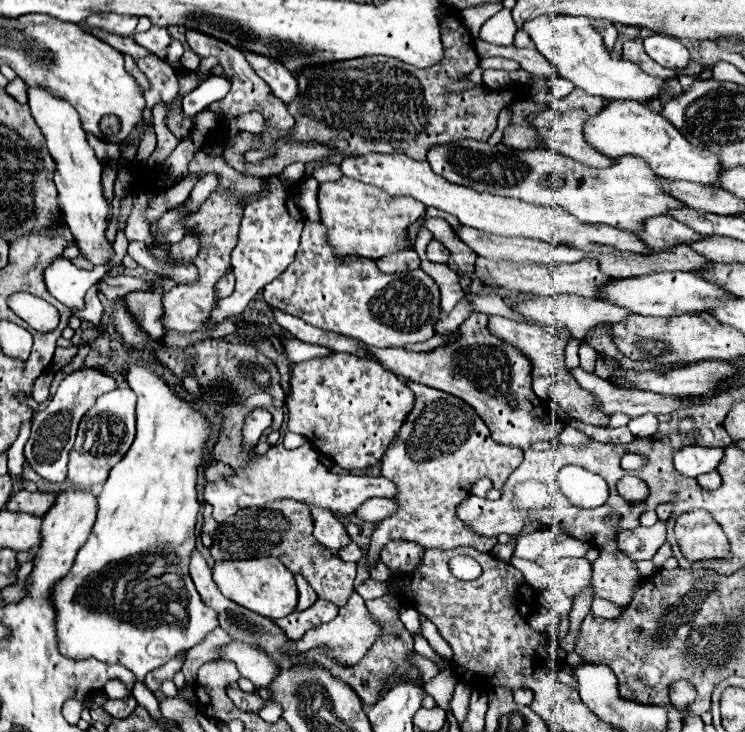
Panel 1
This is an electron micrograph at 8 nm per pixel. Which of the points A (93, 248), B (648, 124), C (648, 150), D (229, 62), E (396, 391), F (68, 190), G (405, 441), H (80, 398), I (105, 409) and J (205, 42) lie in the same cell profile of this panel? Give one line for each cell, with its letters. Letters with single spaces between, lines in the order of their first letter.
A F
B C
D J
E
G
H
I

